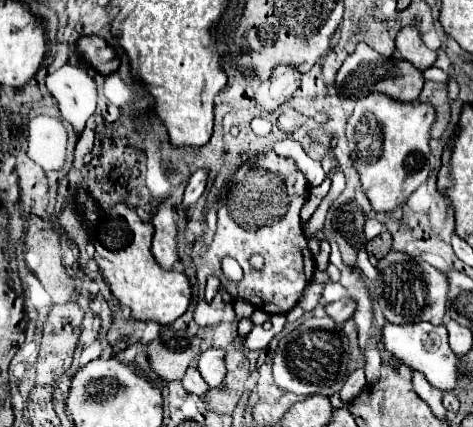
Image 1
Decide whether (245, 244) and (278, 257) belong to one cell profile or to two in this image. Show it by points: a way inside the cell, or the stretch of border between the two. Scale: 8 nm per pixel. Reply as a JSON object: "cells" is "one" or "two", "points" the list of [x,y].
{"cells":"one","points":[[276,252]]}

